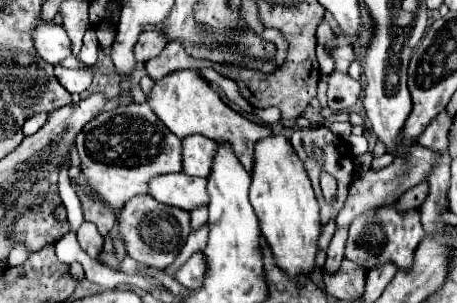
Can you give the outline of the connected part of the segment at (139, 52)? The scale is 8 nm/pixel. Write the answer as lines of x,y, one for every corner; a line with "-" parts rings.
149,29
149,31
145,31
145,33
141,33
141,37
137,39
137,45
135,45
135,59
139,61
139,63
147,63
151,57
155,57
161,49
165,47
165,41
163,41
163,37
157,33
157,31
153,31
153,29

